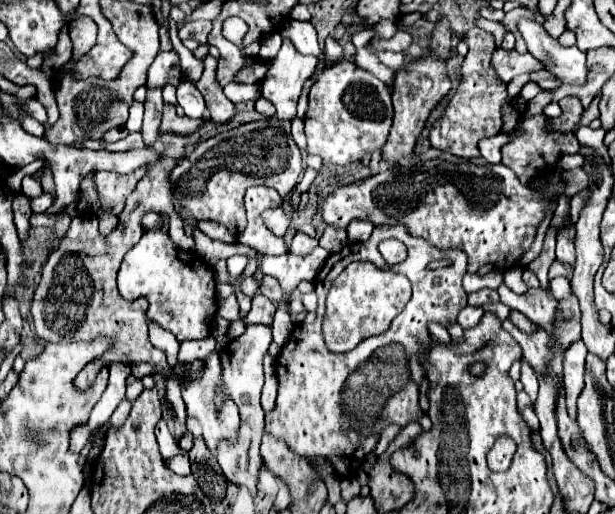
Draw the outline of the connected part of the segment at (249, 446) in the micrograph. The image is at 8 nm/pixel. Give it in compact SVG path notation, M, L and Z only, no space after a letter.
M246 326L246 332L240 338L234 338L230 344L226 344L220 350L220 362L222 362L222 390L238 404L240 408L240 432L238 440L232 442L220 442L216 458L218 464L228 478L228 482L236 486L244 486L250 490L252 496L256 496L258 488L258 472L262 468L260 458L260 438L264 432L264 410L260 404L260 392L264 384L264 370L262 370L262 358L272 342L272 332L268 326Z

